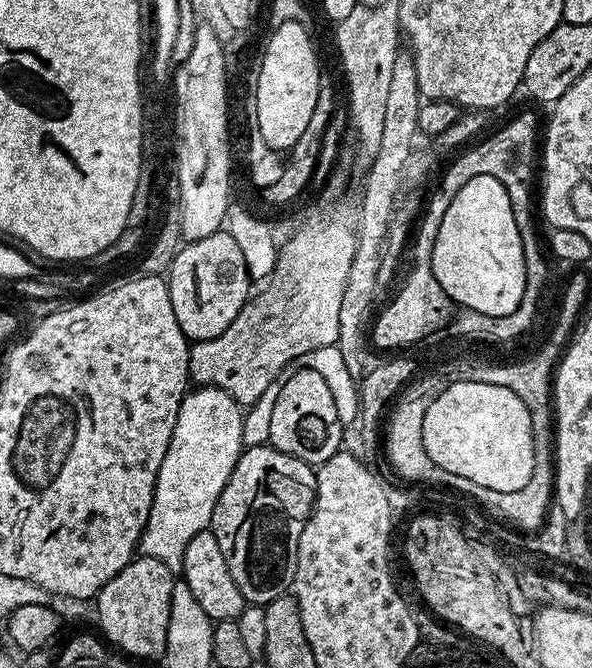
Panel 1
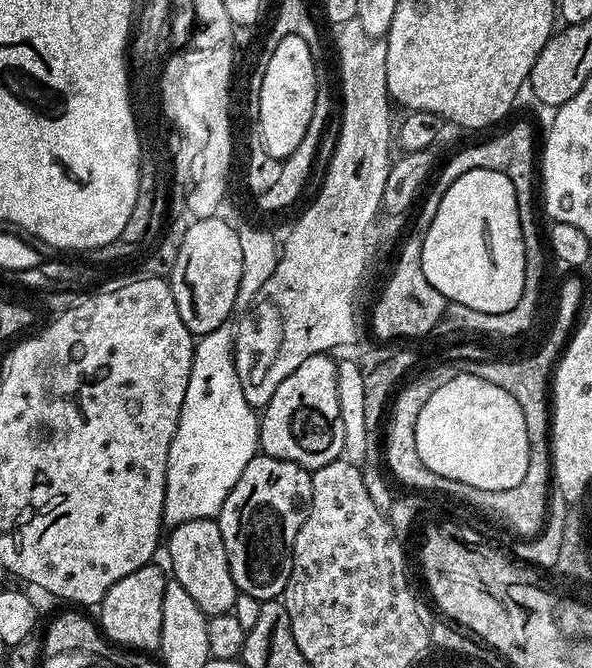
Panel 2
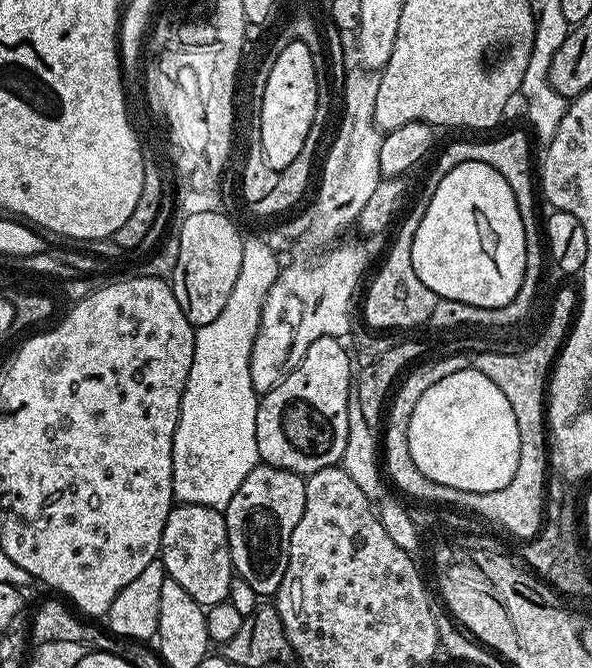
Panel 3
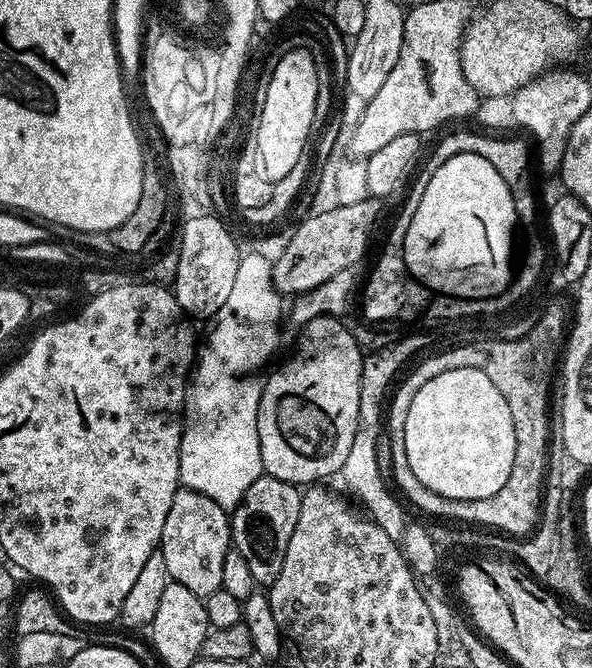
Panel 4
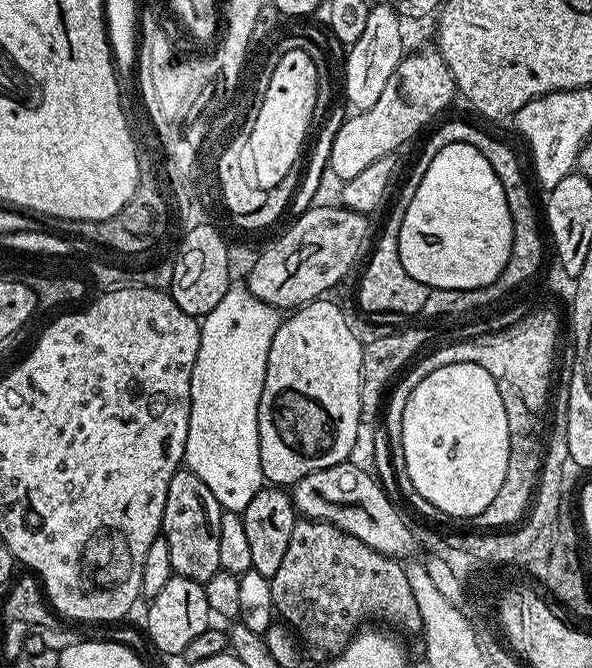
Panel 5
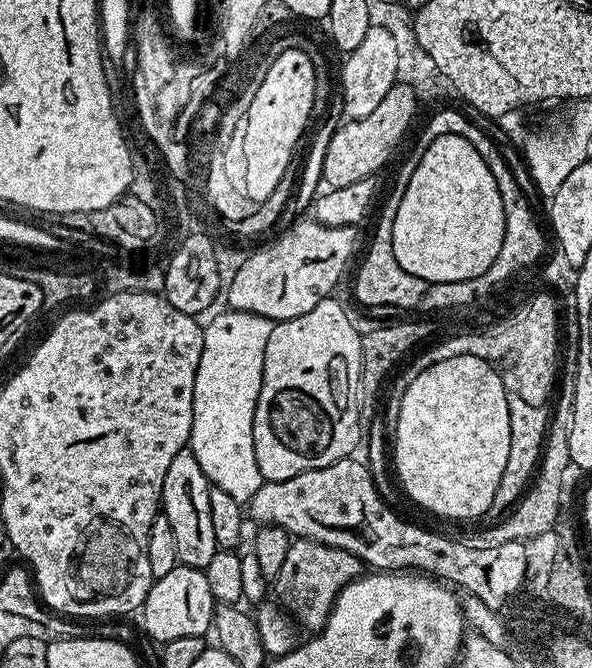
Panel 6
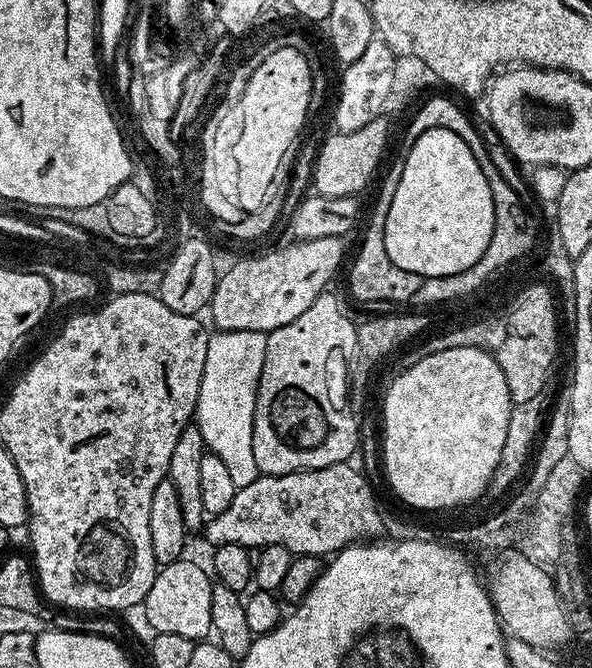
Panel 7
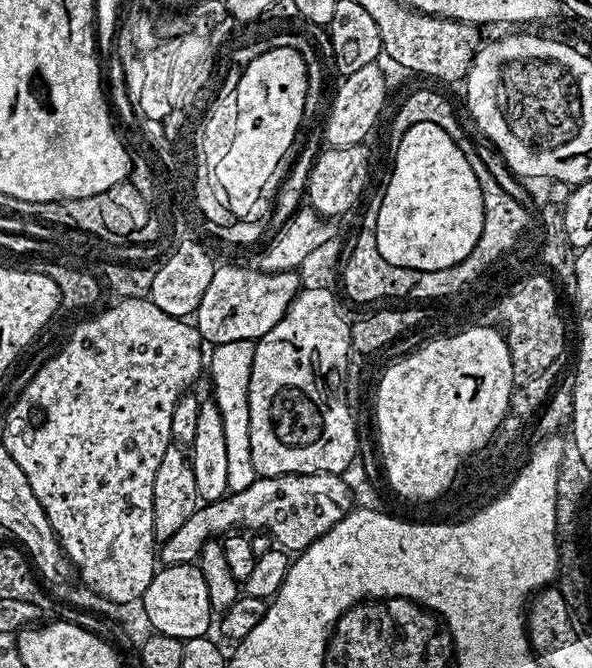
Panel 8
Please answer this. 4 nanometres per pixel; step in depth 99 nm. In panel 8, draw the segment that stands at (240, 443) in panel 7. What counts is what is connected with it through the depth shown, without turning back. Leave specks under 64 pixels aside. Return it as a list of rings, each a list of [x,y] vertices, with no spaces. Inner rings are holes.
[[[251,340],[222,342],[210,352],[210,372],[212,368],[211,399],[216,401],[222,430],[226,430],[226,482],[229,493],[244,490],[258,479],[254,470],[254,458],[250,458],[250,406],[248,405],[248,387],[250,370],[254,362],[255,343]]]

